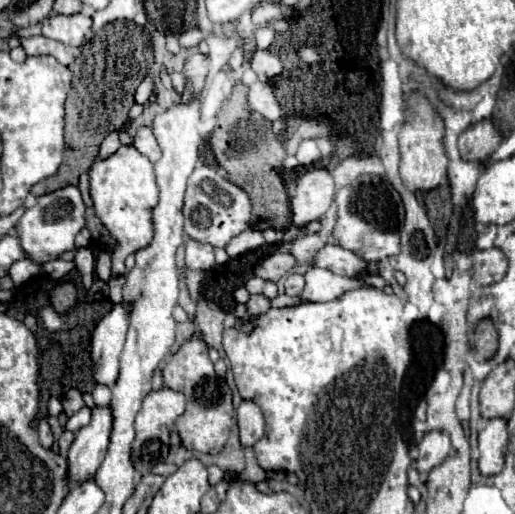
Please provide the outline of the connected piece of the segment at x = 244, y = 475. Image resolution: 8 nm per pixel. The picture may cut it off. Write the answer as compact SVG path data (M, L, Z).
M242 447L246 457L246 469L238 476L239 480L252 483L266 480L266 472L258 466L252 447Z

